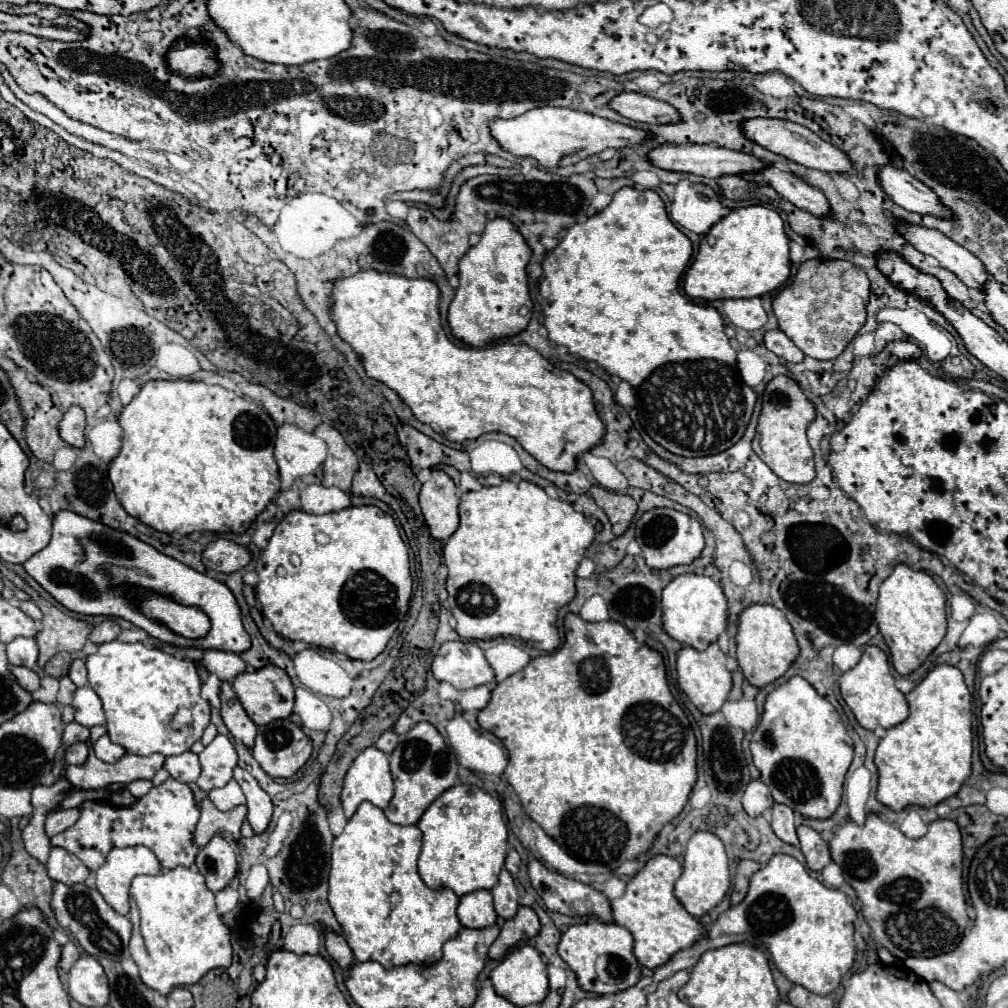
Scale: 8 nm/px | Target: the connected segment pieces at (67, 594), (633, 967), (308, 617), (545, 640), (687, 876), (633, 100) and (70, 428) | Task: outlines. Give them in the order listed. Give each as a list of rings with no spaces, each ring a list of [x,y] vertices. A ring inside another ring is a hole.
[[[62,510],[60,514],[54,514],[54,526],[52,526],[52,540],[50,544],[40,550],[40,554],[34,554],[28,562],[24,562],[24,570],[46,590],[50,592],[62,606],[66,606],[68,610],[76,612],[76,614],[94,614],[94,616],[114,616],[114,618],[124,618],[128,622],[132,622],[134,626],[146,630],[152,638],[158,638],[160,642],[166,642],[166,644],[172,644],[172,646],[180,646],[180,648],[198,648],[198,650],[228,650],[228,652],[244,652],[248,650],[250,646],[250,638],[242,626],[242,620],[240,620],[240,608],[236,604],[236,598],[232,596],[232,592],[222,584],[222,582],[216,582],[214,578],[208,578],[206,574],[200,574],[188,566],[184,566],[182,562],[170,558],[170,556],[164,556],[160,554],[156,548],[140,542],[138,538],[132,538],[130,534],[124,534],[124,532],[118,532],[118,530],[112,530],[100,522],[92,522],[80,514],[72,514],[70,510]],[[70,544],[80,544],[82,552],[86,558],[78,558],[74,552],[72,552],[72,546]],[[104,568],[110,568],[112,576],[102,576],[102,570]],[[124,586],[140,586],[140,588],[146,588],[146,590],[152,590],[152,592],[158,592],[162,596],[170,596],[182,604],[190,604],[190,606],[200,606],[210,622],[212,622],[212,630],[204,636],[204,638],[198,638],[198,640],[188,640],[188,638],[182,638],[182,636],[176,636],[174,632],[170,632],[166,626],[162,624],[156,624],[152,620],[144,620],[142,612],[138,612],[138,608],[132,608],[132,602],[130,606],[124,606],[124,598],[122,598],[122,590]]]
[[[594,918],[594,920],[582,922],[582,924],[570,924],[568,930],[560,938],[558,954],[574,970],[582,990],[596,992],[596,994],[616,994],[616,992],[622,992],[622,990],[634,986],[642,976],[640,964],[638,964],[636,956],[632,954],[632,946],[634,946],[634,938],[624,926],[620,926],[616,922],[602,922],[602,920]],[[600,956],[610,958],[608,980],[604,980],[596,970],[596,960]]]
[[[350,506],[350,508],[338,510],[338,512],[328,512],[328,514],[322,514],[322,516],[308,514],[308,512],[302,512],[302,510],[288,512],[276,524],[272,538],[268,540],[268,546],[262,550],[262,554],[259,556],[255,571],[260,578],[258,586],[256,586],[256,598],[262,604],[264,616],[270,620],[270,624],[274,626],[274,630],[278,634],[282,634],[288,640],[302,640],[302,642],[318,646],[318,648],[330,648],[330,650],[342,652],[352,660],[374,660],[386,648],[388,640],[392,638],[394,630],[398,628],[398,622],[406,616],[408,602],[410,602],[410,596],[412,596],[412,578],[410,578],[406,544],[400,538],[400,532],[394,524],[394,518],[386,512],[382,512],[376,506]]]
[[[504,480],[500,486],[464,492],[458,510],[460,526],[444,546],[444,562],[448,568],[446,590],[452,616],[458,622],[456,632],[466,640],[512,636],[544,652],[556,650],[560,644],[556,627],[558,608],[568,604],[576,594],[576,568],[596,536],[594,522],[576,512],[572,504],[550,498],[540,486],[526,480]]]
[[[696,832],[688,840],[684,854],[684,868],[680,878],[676,880],[674,896],[678,898],[678,902],[684,906],[688,914],[700,918],[708,914],[714,906],[718,906],[718,902],[726,896],[728,888],[730,888],[730,872],[728,872],[728,858],[722,840],[712,832]]]
[[[622,92],[614,96],[608,102],[608,106],[624,118],[644,122],[644,124],[668,124],[668,122],[680,120],[680,114],[676,114],[676,108],[638,92]]]
[[[70,406],[58,424],[60,438],[74,448],[84,448],[86,444],[84,428],[86,428],[86,416],[80,406]]]

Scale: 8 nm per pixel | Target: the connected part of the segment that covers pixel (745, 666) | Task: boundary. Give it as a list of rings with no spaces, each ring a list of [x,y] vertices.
[[[752,604],[740,614],[740,630],[736,640],[738,640],[740,670],[744,678],[756,688],[764,688],[776,682],[780,676],[784,676],[790,664],[800,654],[792,626],[788,624],[786,616],[776,606],[770,604]]]

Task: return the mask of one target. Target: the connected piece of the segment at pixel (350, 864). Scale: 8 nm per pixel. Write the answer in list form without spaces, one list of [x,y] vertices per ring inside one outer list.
[[[362,802],[356,810],[356,814],[348,820],[344,832],[334,838],[332,842],[332,868],[330,868],[330,907],[334,910],[334,916],[336,920],[340,922],[342,926],[342,932],[344,932],[344,938],[348,942],[348,946],[352,948],[354,952],[354,958],[356,962],[368,962],[368,960],[374,960],[374,962],[380,962],[386,970],[392,968],[392,966],[406,966],[406,964],[418,964],[418,966],[430,966],[434,962],[440,960],[440,954],[442,954],[442,946],[444,942],[452,940],[458,930],[460,930],[460,920],[456,916],[456,908],[458,908],[458,896],[452,892],[452,890],[432,890],[428,888],[420,874],[418,874],[418,868],[416,868],[416,860],[418,860],[418,854],[420,854],[420,848],[422,848],[422,832],[418,830],[418,826],[400,826],[400,824],[392,824],[384,812],[380,808],[376,808],[372,802]]]

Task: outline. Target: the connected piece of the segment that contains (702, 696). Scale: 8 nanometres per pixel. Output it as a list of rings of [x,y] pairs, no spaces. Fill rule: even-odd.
[[[714,642],[704,652],[698,652],[690,646],[684,646],[678,652],[676,668],[678,668],[678,686],[690,698],[690,702],[706,716],[716,714],[732,690],[732,676],[726,668],[726,656],[720,650],[720,646]]]

